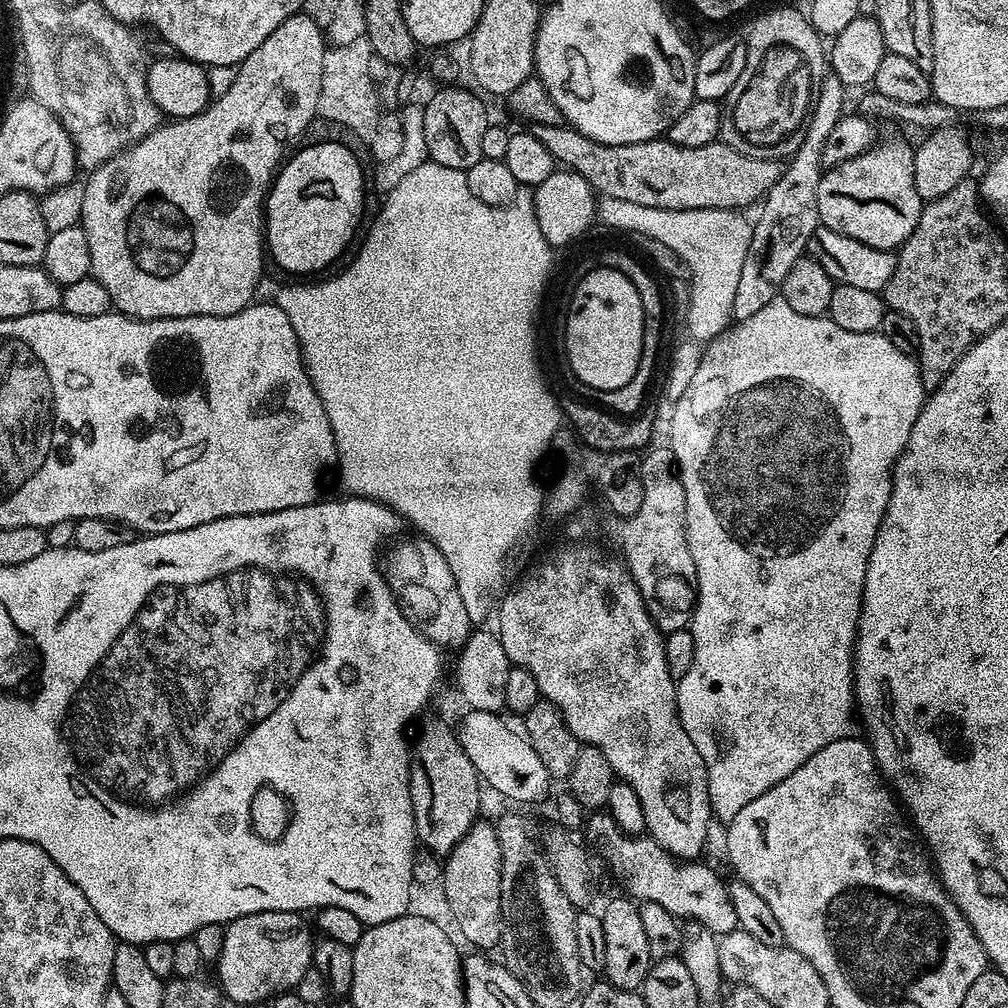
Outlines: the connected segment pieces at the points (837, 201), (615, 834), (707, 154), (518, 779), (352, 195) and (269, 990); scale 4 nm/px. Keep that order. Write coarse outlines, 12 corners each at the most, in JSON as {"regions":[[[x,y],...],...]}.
{"regions":[[[883,140],[818,182],[823,227],[896,250],[925,201],[913,145]],[[606,810],[582,828],[637,902],[737,931],[728,884],[647,834],[625,836]],[[530,130],[593,192],[658,210],[748,210],[785,170],[723,142],[610,146]],[[499,713],[456,724],[481,781],[520,804],[552,779],[527,737]],[[344,144],[283,161],[266,252],[288,274],[350,248],[364,172]],[[298,912],[231,921],[214,961],[238,1006],[291,992],[312,967]]]}

